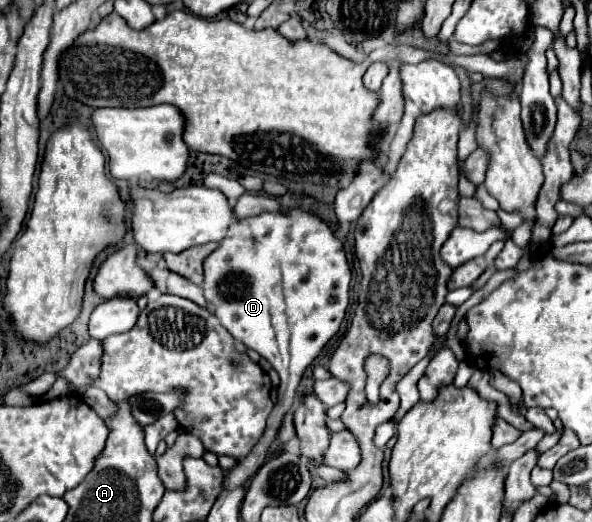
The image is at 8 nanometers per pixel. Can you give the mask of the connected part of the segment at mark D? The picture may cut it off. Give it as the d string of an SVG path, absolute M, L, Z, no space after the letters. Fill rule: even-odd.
M291 210L285 214L259 214L257 218L239 220L237 226L231 226L229 236L219 242L219 248L209 258L205 258L203 266L205 266L205 282L203 282L205 300L211 304L213 314L219 318L221 326L227 328L235 340L241 340L247 348L253 348L263 358L267 358L281 378L277 404L267 418L267 430L255 444L255 448L249 452L249 456L245 456L225 476L223 486L233 488L247 484L249 478L253 478L259 466L267 460L267 454L277 438L285 414L291 412L295 406L297 386L301 382L305 368L315 360L321 348L339 330L349 304L351 270L347 266L341 240L333 236L331 228L323 220L303 210Z

